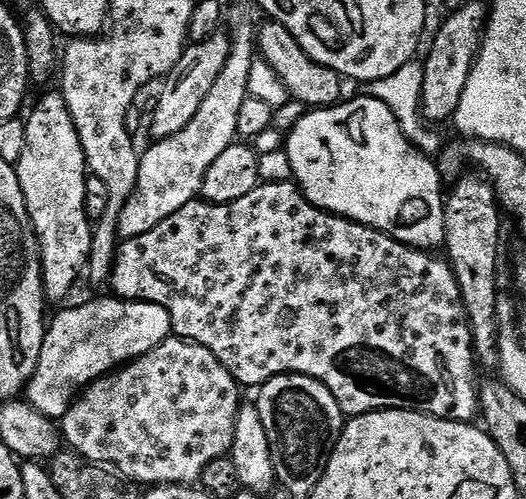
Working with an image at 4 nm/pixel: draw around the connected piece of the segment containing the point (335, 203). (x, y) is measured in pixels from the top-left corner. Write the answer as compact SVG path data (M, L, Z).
M362 95L362 97L352 98L351 101L348 101L348 99L343 100L341 103L332 105L329 108L311 108L299 119L294 129L288 133L284 141L284 150L291 161L293 180L298 188L305 193L307 199L318 208L324 209L328 213L337 213L339 217L348 217L351 221L357 221L359 225L368 225L372 229L378 229L382 233L388 234L389 237L395 237L400 243L410 246L411 249L438 251L445 246L444 189L442 191L444 178L439 173L437 164L408 140L404 131L401 130L396 115L380 99Z

